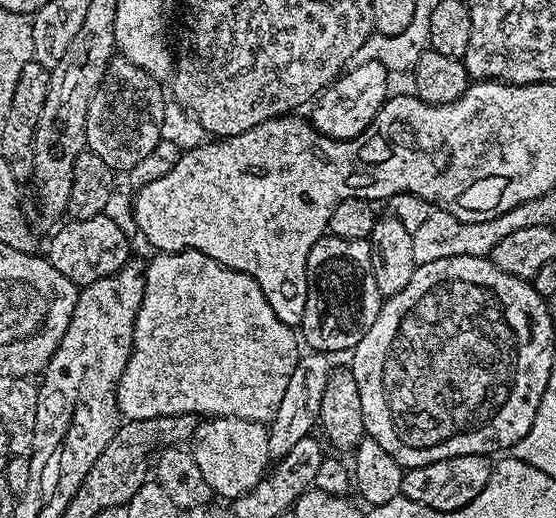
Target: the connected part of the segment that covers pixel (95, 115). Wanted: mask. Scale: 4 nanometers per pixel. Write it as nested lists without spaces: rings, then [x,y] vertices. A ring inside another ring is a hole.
[[[118,55],[110,62],[110,68],[106,70],[104,78],[104,92],[96,95],[88,103],[88,119],[86,120],[86,149],[89,152],[100,155],[104,163],[115,171],[129,171],[140,159],[152,155],[156,143],[162,140],[162,124],[164,123],[164,107],[167,98],[162,98],[164,85],[159,78],[148,75],[140,67],[136,67],[125,57]]]

